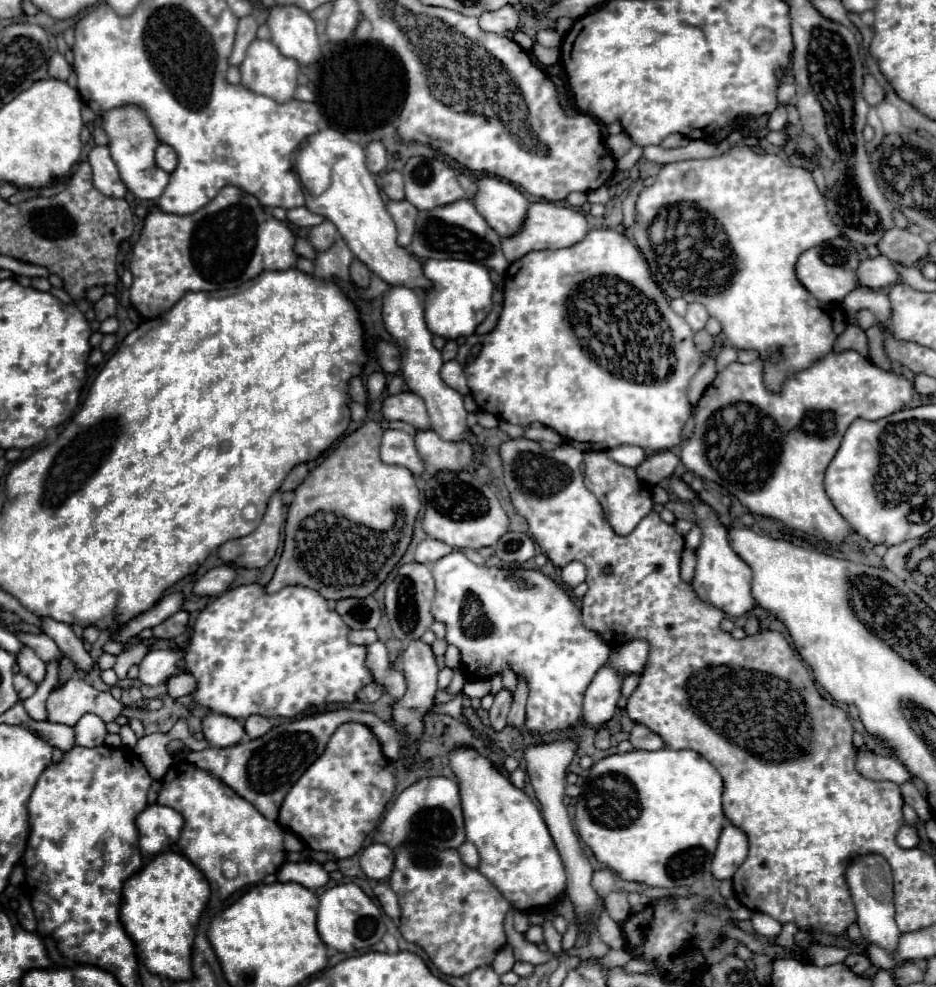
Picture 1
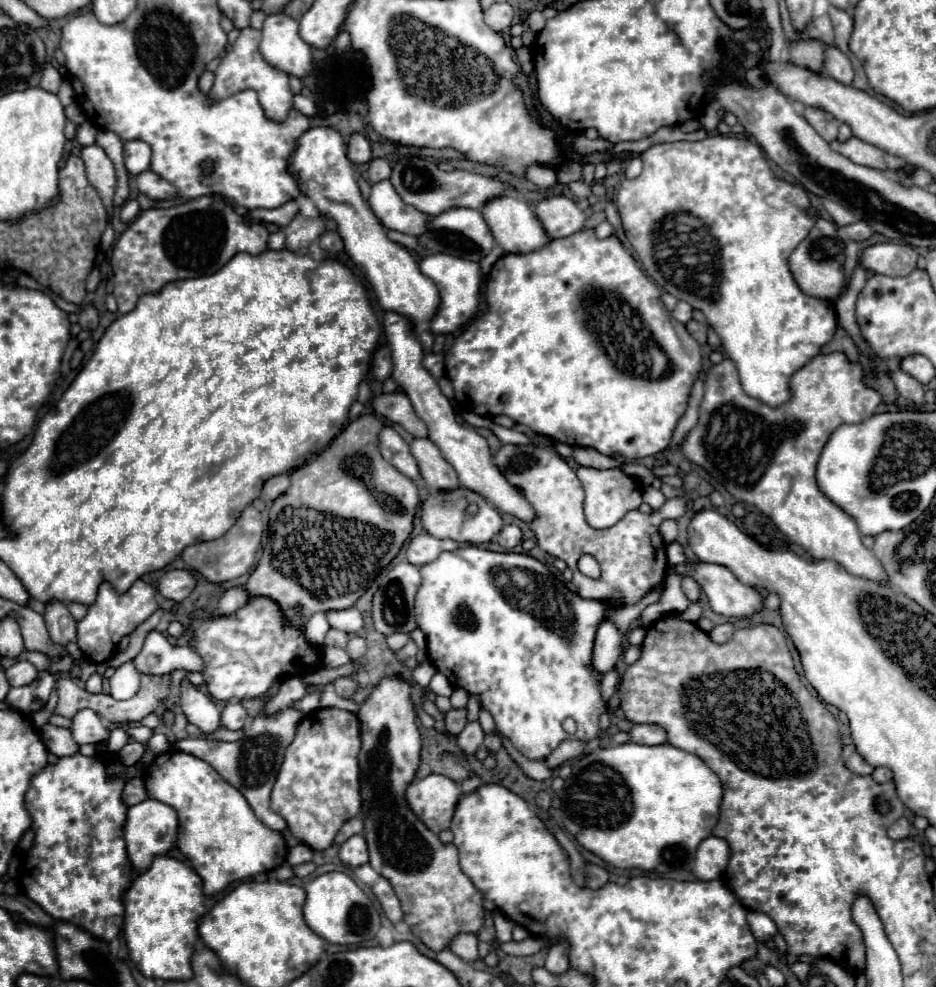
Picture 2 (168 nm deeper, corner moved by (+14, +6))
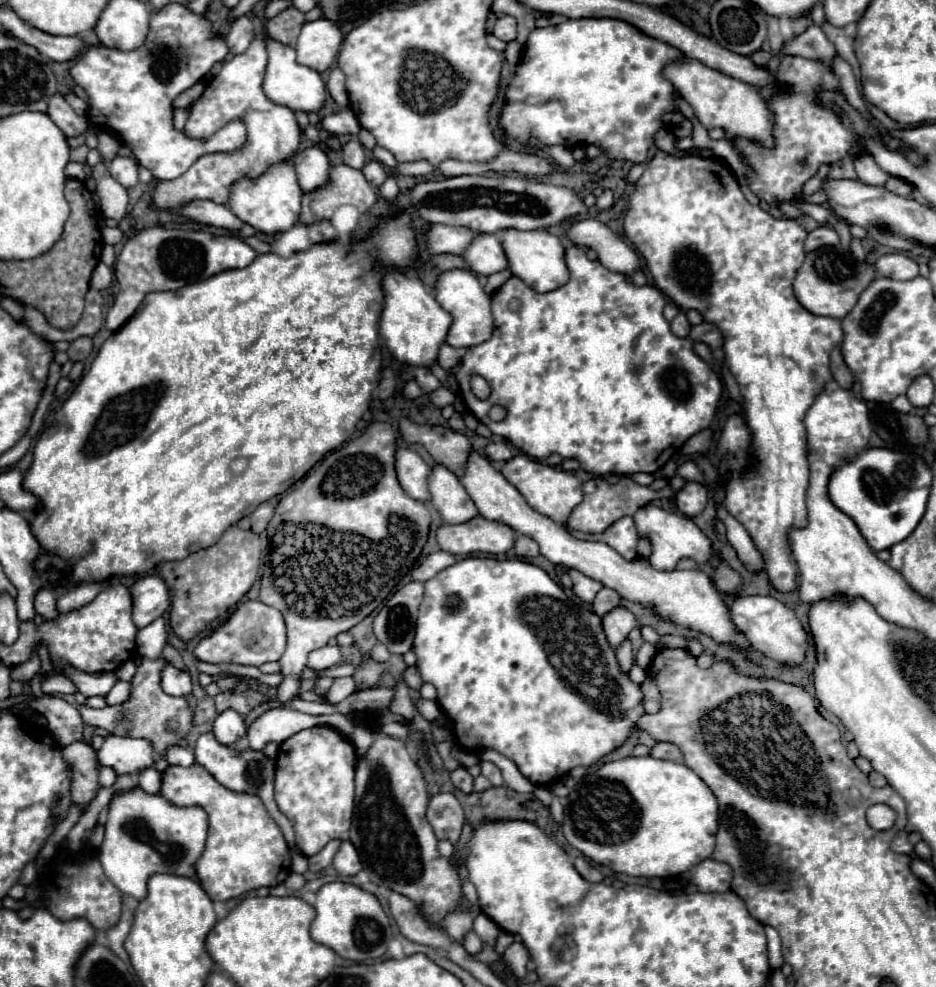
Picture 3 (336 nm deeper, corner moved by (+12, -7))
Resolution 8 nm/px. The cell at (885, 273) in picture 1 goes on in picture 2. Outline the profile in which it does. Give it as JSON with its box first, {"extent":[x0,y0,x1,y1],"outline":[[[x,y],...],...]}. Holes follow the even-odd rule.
{"extent":[860,243,918,275],"outline":[[[876,243],[862,251],[860,265],[866,271],[880,273],[880,275],[908,275],[916,269],[918,253],[910,245],[896,245],[896,243]]]}

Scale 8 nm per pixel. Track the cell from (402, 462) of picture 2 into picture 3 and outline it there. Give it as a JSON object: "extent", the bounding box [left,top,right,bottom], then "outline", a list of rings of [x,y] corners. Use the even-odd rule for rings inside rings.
{"extent":[396,448,432,502],"outline":[[[398,448],[396,470],[398,470],[400,486],[406,490],[410,498],[420,500],[420,502],[430,500],[428,478],[432,474],[432,468],[422,460],[418,452],[408,450],[408,448]]]}

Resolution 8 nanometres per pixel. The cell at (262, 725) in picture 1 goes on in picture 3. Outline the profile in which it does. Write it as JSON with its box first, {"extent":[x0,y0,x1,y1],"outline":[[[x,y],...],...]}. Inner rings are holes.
{"extent":[212,710,246,746],"outline":[[[226,710],[226,712],[218,714],[218,718],[214,720],[212,732],[220,744],[232,746],[234,742],[238,742],[240,738],[246,736],[244,718],[236,710]]]}

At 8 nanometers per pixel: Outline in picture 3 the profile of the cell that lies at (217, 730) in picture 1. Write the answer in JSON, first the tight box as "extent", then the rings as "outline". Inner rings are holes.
{"extent":[160,662,192,696],"outline":[[[166,662],[164,670],[160,672],[160,686],[170,696],[188,696],[192,692],[190,674],[186,670],[174,668],[170,662]]]}

